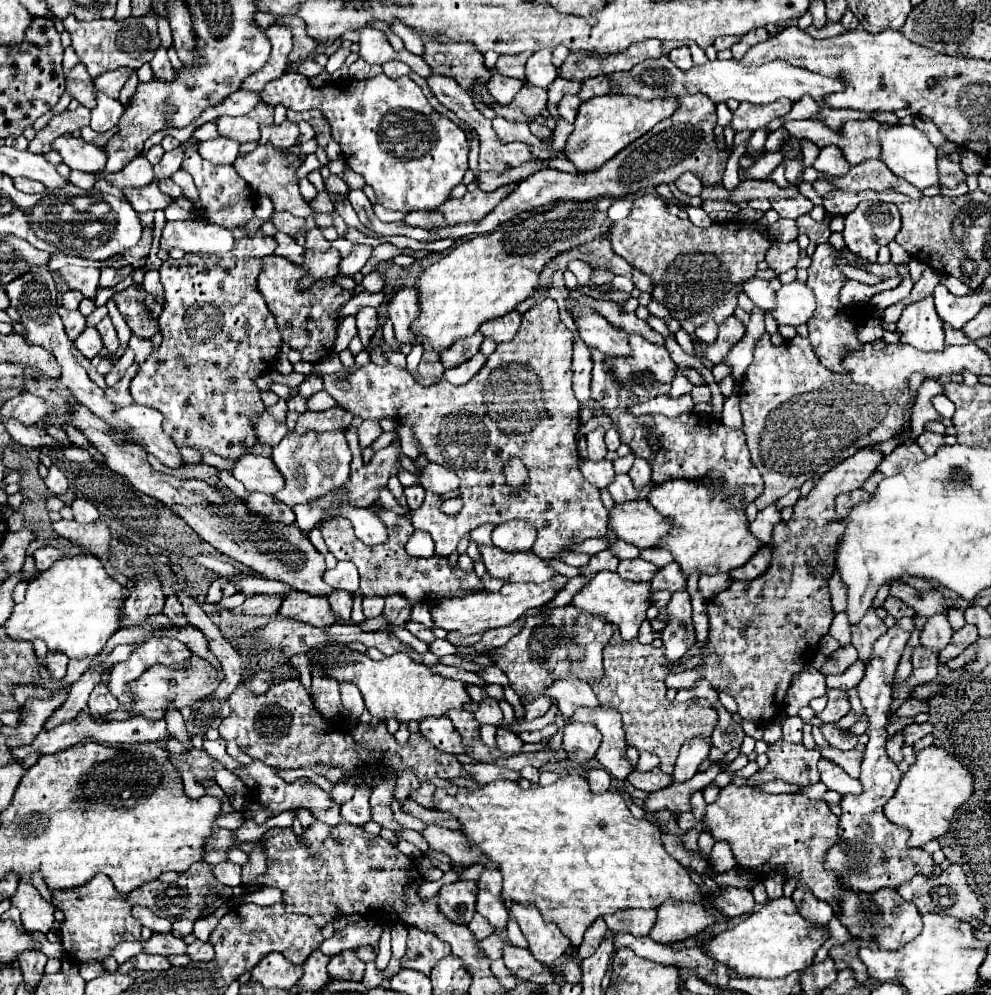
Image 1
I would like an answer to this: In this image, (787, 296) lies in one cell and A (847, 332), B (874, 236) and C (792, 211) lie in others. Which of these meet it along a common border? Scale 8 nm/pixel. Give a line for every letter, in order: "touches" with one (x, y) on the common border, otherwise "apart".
A: touches (814, 300)
B: apart
C: apart

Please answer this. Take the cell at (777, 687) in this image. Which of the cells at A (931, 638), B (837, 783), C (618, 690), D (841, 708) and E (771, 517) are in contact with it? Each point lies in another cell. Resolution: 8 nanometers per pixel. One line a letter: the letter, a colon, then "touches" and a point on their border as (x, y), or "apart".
A: apart
B: apart
C: touches (664, 681)
D: apart
E: touches (772, 531)

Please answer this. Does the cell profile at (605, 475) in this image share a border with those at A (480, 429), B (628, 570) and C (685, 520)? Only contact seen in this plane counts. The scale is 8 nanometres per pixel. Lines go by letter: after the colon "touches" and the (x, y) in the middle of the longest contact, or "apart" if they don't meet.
A: touches (586, 479)
B: apart
C: apart

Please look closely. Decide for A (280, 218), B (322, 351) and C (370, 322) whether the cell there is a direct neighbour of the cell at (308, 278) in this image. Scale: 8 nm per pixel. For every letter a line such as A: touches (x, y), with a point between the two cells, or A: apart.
A: apart
B: touches (311, 284)
C: apart

